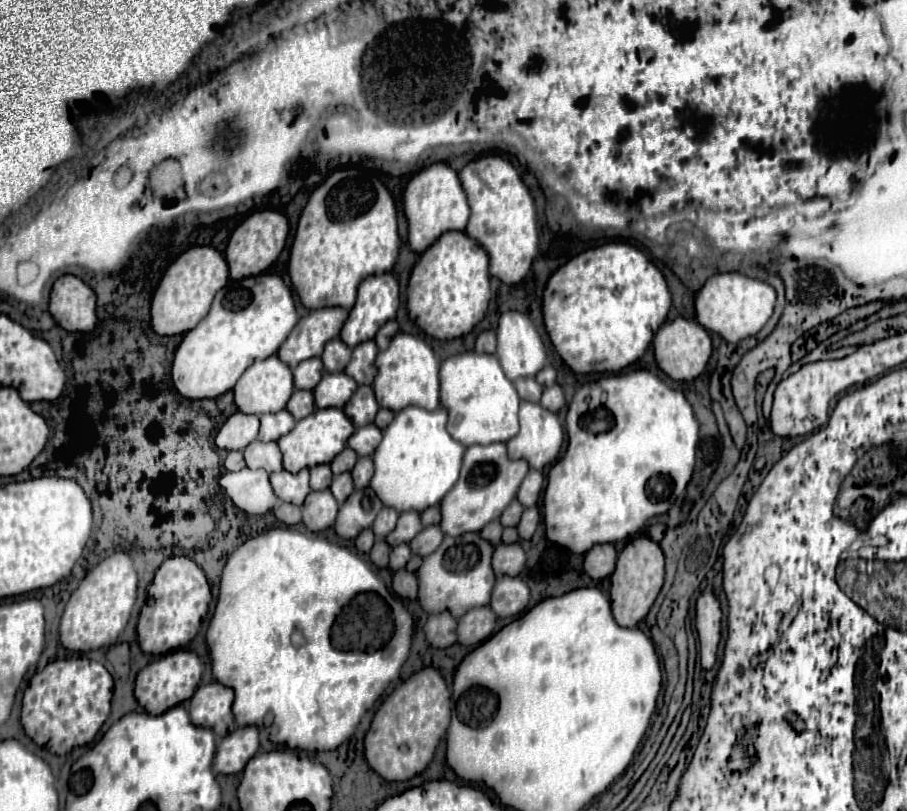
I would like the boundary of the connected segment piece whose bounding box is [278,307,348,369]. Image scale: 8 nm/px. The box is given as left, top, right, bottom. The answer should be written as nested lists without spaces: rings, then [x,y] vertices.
[[[326,307],[308,313],[298,321],[290,337],[282,343],[282,347],[278,349],[278,357],[290,369],[310,357],[320,357],[324,345],[330,339],[338,337],[346,317],[348,311],[342,307]]]

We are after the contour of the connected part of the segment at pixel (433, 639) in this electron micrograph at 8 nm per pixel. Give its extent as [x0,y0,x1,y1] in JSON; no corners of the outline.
[424,613,456,649]

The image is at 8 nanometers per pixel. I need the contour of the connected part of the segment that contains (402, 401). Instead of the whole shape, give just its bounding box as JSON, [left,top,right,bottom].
[372,333,440,413]

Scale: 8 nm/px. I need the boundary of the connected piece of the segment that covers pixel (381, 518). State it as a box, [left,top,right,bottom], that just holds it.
[372,507,398,539]

